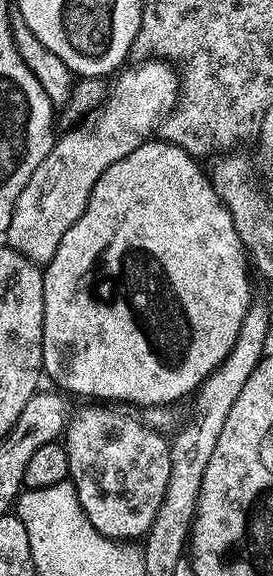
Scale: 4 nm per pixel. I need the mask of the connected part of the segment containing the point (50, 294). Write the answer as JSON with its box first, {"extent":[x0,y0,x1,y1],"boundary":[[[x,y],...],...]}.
{"extent":[43,138,253,406],"boundary":[[[152,138],[133,150],[133,154],[113,162],[113,166],[109,166],[109,170],[97,178],[81,218],[77,218],[77,222],[65,230],[65,238],[61,238],[57,254],[53,254],[51,261],[43,268],[43,372],[46,379],[48,376],[56,384],[52,384],[56,389],[72,397],[96,396],[99,402],[128,400],[138,406],[171,406],[176,403],[174,400],[190,392],[192,395],[208,374],[218,368],[229,350],[233,350],[233,342],[237,342],[237,334],[241,334],[241,322],[245,322],[245,314],[253,303],[249,253],[237,234],[237,226],[233,226],[229,210],[216,194],[208,173],[199,169],[199,164],[196,157],[190,156],[176,144],[168,144],[162,138]]]}

